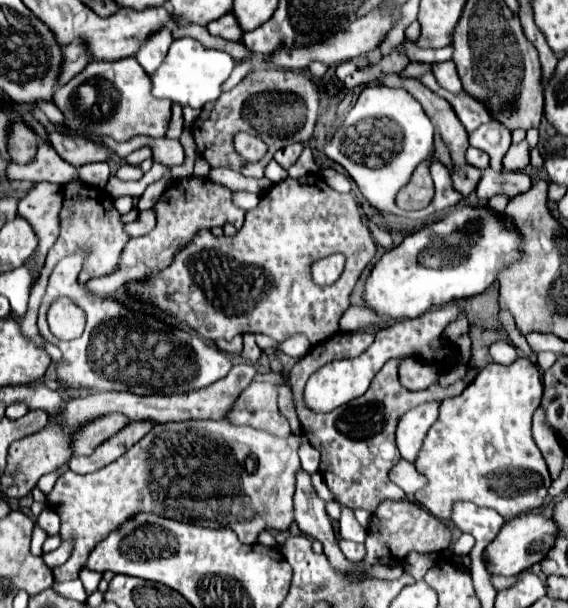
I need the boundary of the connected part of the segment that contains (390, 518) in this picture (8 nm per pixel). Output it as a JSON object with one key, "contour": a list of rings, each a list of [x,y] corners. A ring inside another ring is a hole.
{"contour":[[[382,502],[380,508],[374,512],[367,529],[365,540],[366,558],[364,562],[380,562],[380,564],[396,564],[404,560],[412,550],[426,554],[446,550],[450,546],[450,530],[442,520],[436,520],[428,510],[414,502]]]}

